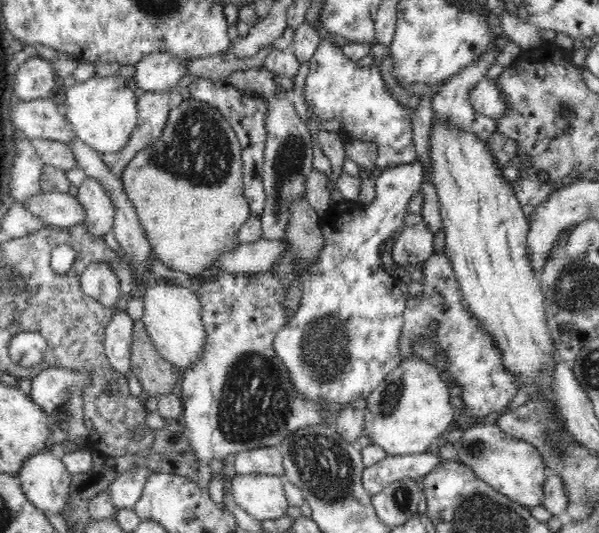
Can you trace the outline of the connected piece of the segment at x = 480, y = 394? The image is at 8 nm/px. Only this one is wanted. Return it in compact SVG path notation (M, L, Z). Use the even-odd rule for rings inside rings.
M443 252L434 253L424 261L422 295L410 297L404 312L404 325L399 339L399 353L402 358L416 355L411 345L416 337L430 336L435 347L447 354L448 370L456 384L462 389L463 415L478 420L490 413L501 412L519 390L519 383L503 366L502 354L493 343L487 331L462 305L459 285L453 274L451 263ZM438 323L437 334L431 333L428 325Z

